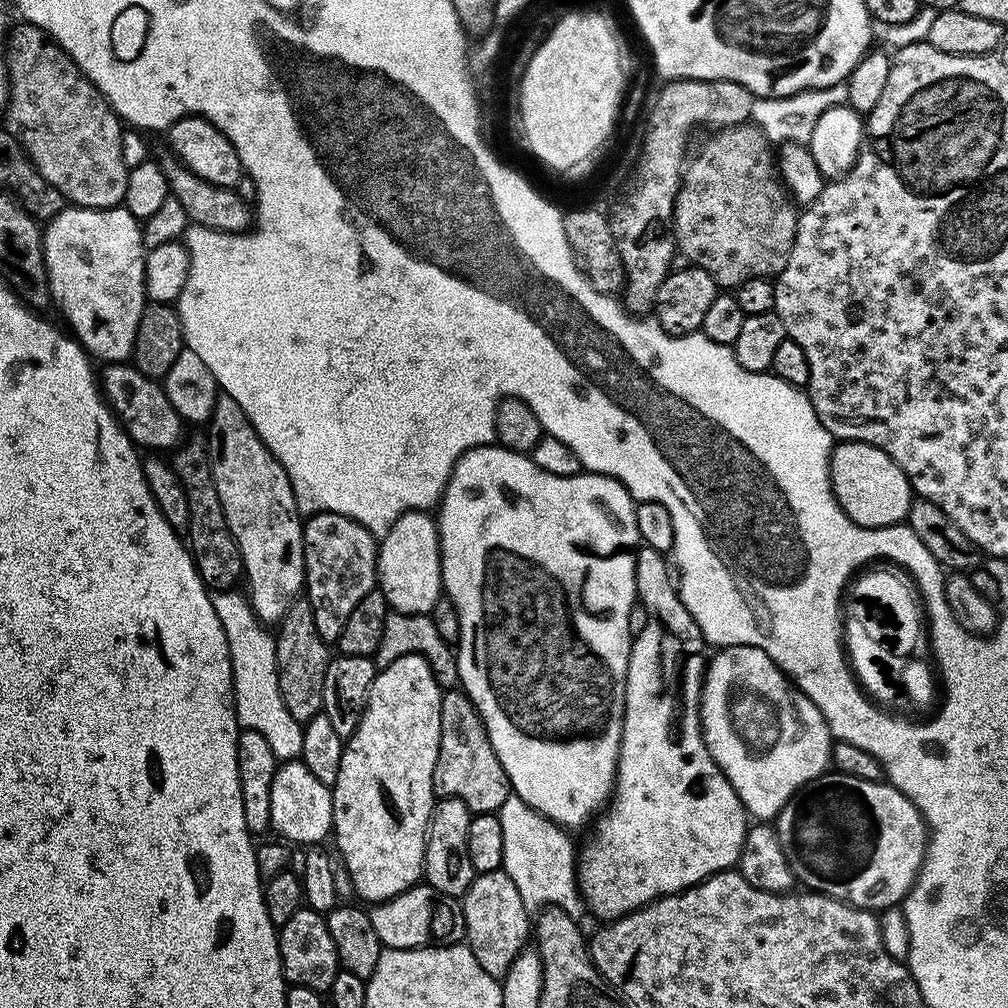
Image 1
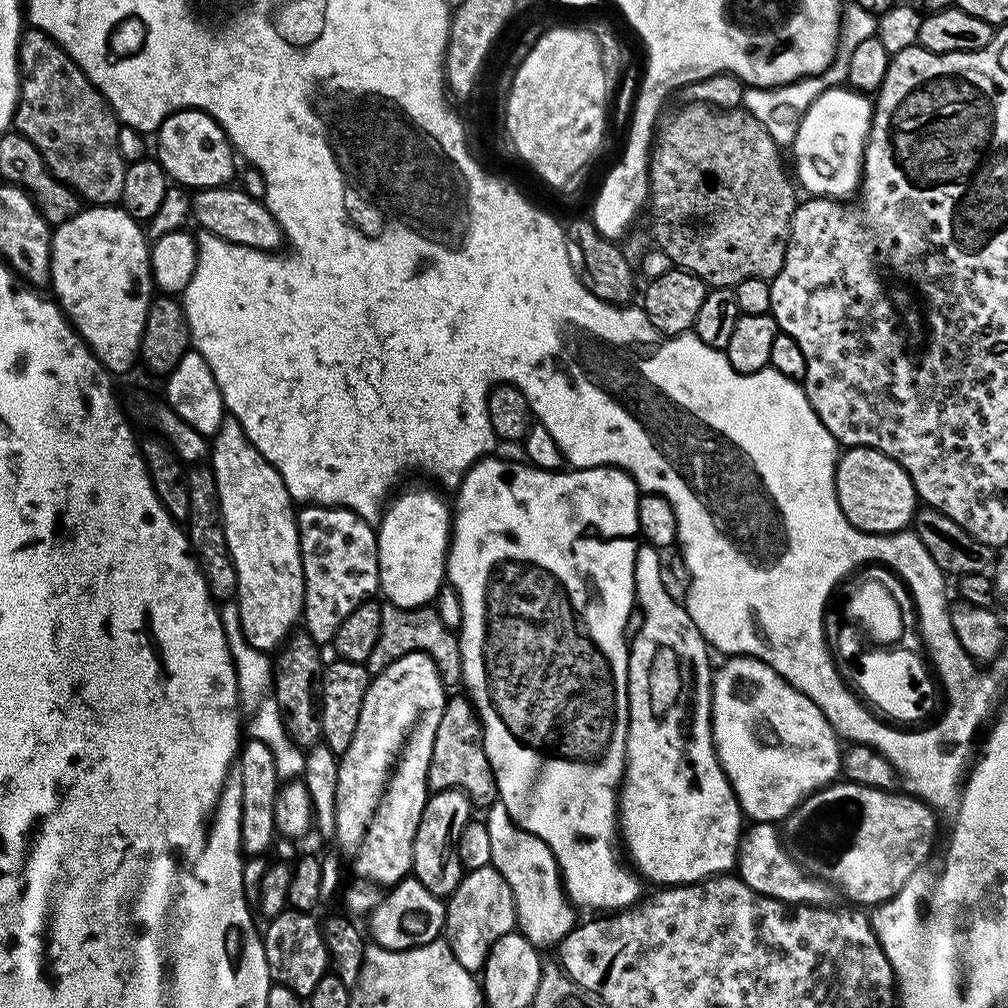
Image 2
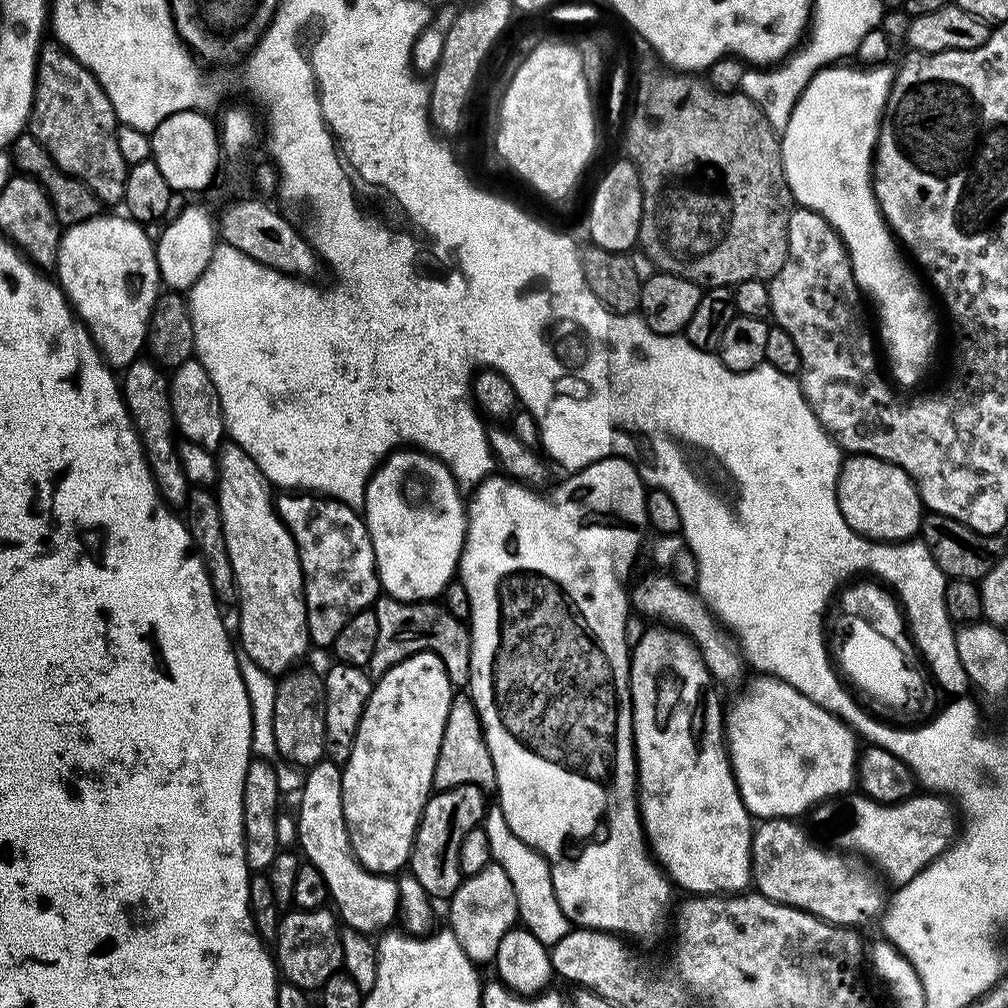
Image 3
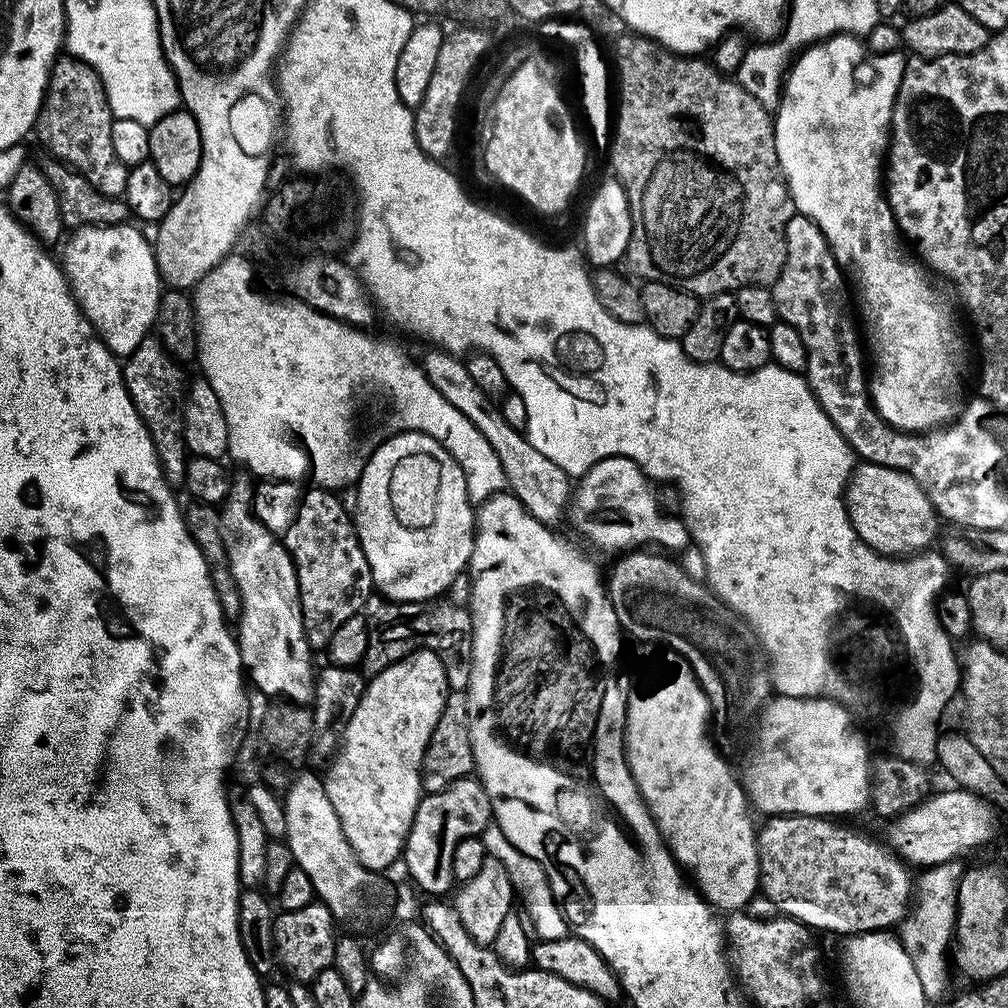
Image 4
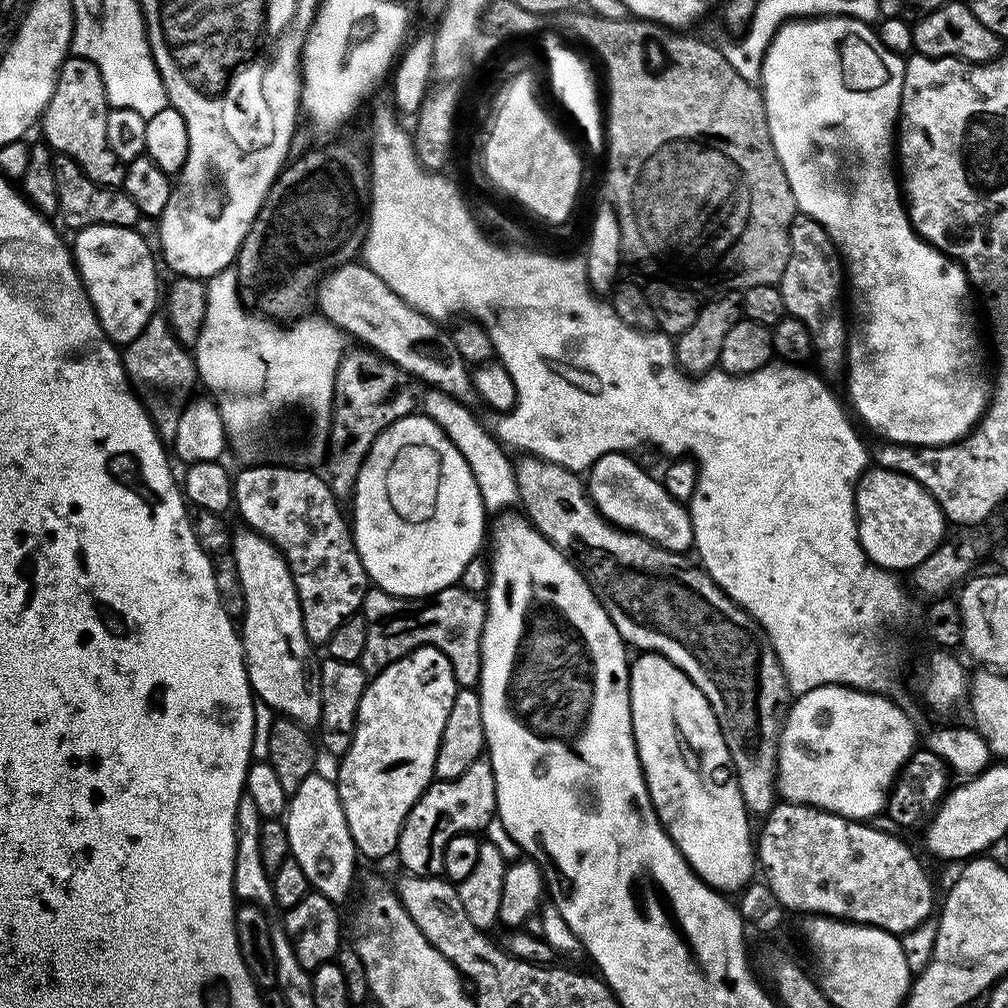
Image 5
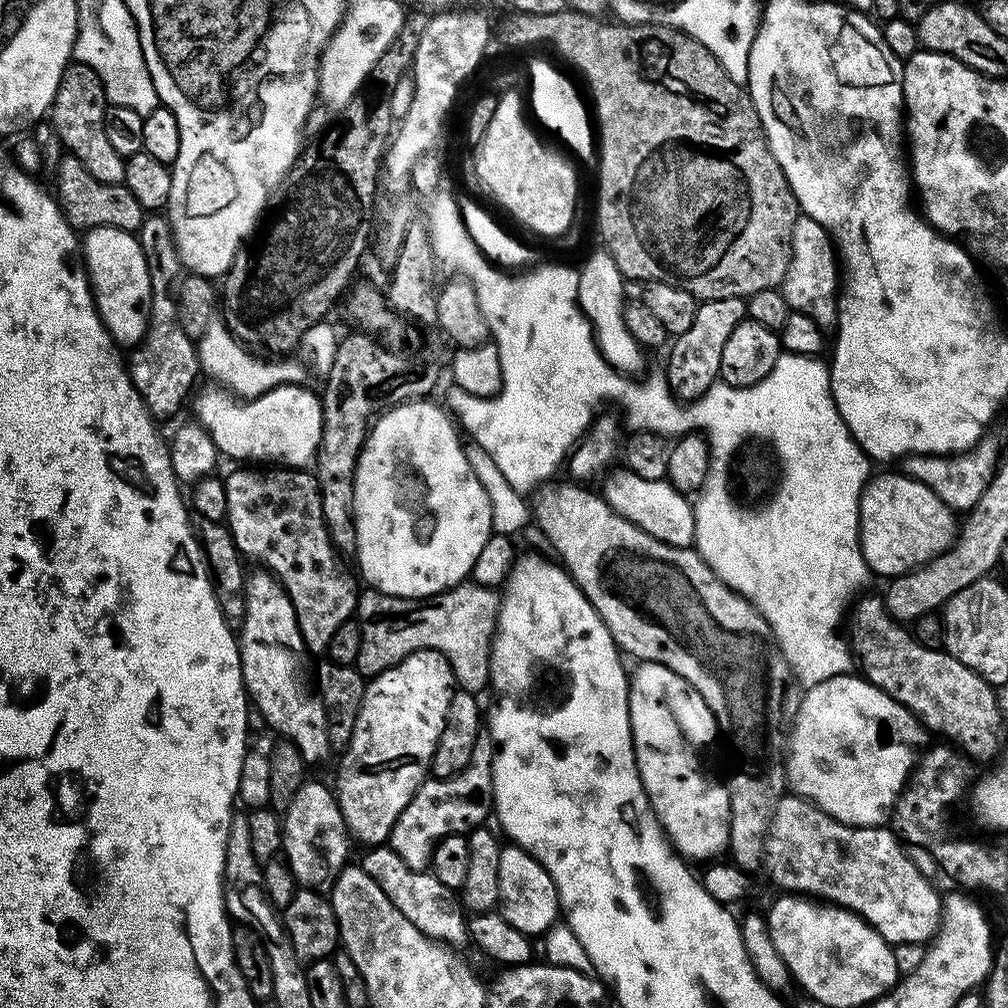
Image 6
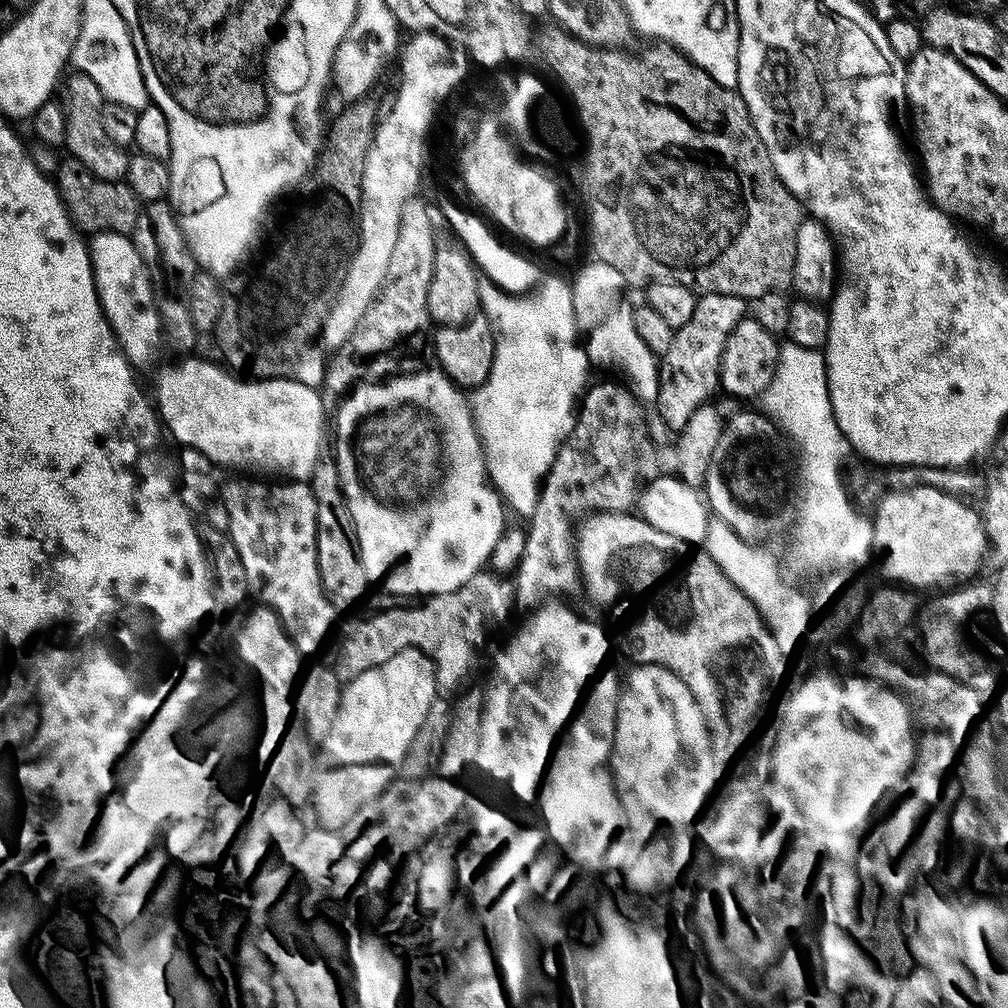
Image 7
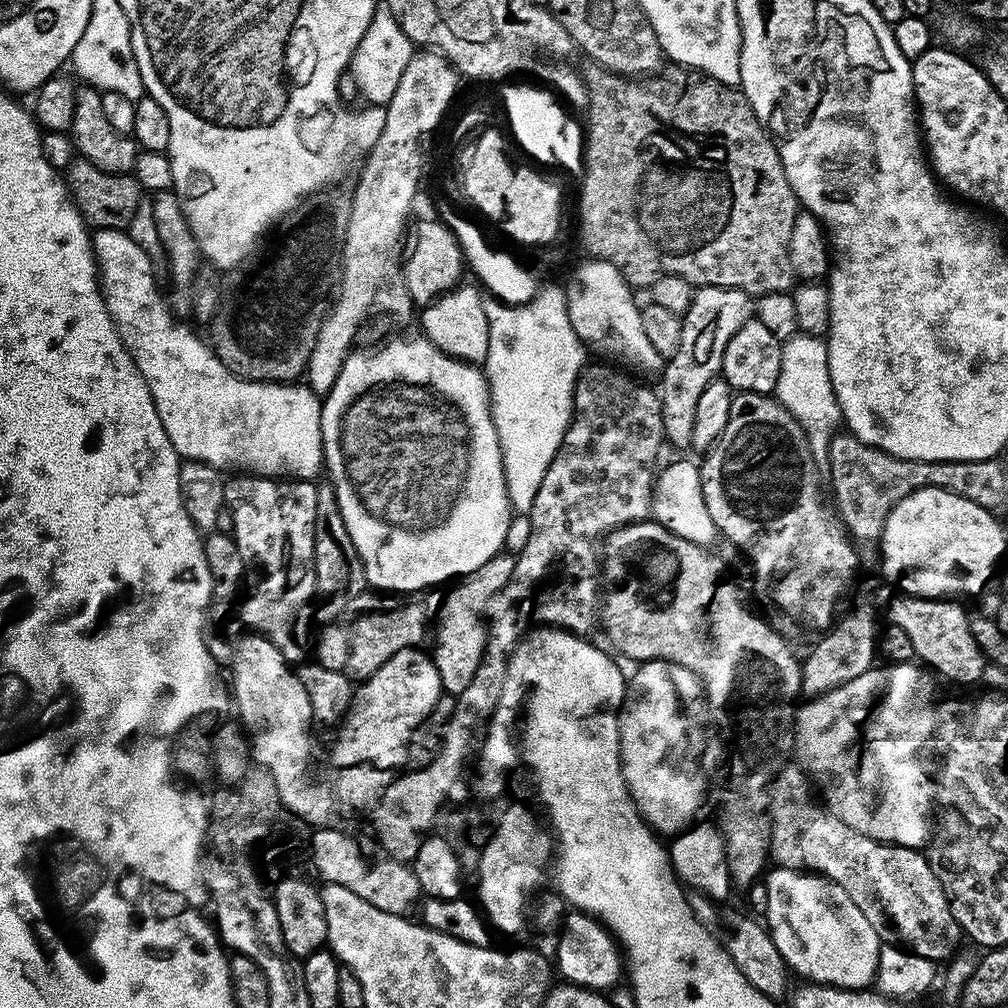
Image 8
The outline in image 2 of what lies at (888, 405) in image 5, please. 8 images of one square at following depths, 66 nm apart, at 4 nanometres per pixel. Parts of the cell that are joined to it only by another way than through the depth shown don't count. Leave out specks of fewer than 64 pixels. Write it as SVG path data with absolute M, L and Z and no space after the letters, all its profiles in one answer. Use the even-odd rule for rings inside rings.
M825 87L801 116L790 145L792 160L796 163L795 179L798 184L800 179L799 187L804 187L812 198L826 196L843 201L844 196L855 197L864 175L864 147L872 125L874 104L865 93L843 87Z

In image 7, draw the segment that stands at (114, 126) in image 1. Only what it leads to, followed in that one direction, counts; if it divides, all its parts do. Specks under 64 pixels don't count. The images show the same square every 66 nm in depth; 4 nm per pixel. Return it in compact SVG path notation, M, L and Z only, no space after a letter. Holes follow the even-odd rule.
M75 70L69 71L67 76L62 84L62 103L66 114L64 144L72 151L69 152L71 159L86 165L103 180L123 181L128 174L129 153L106 134L103 126L103 108L106 101L102 90L98 90L98 82L94 82L94 78L90 78L85 72Z

